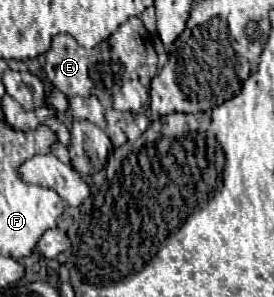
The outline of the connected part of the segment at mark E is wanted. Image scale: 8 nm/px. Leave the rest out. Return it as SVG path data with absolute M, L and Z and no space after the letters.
M58 34L46 52L44 72L64 96L92 96L96 82L90 78L90 66L98 60L94 56L92 50L80 46L72 36Z

